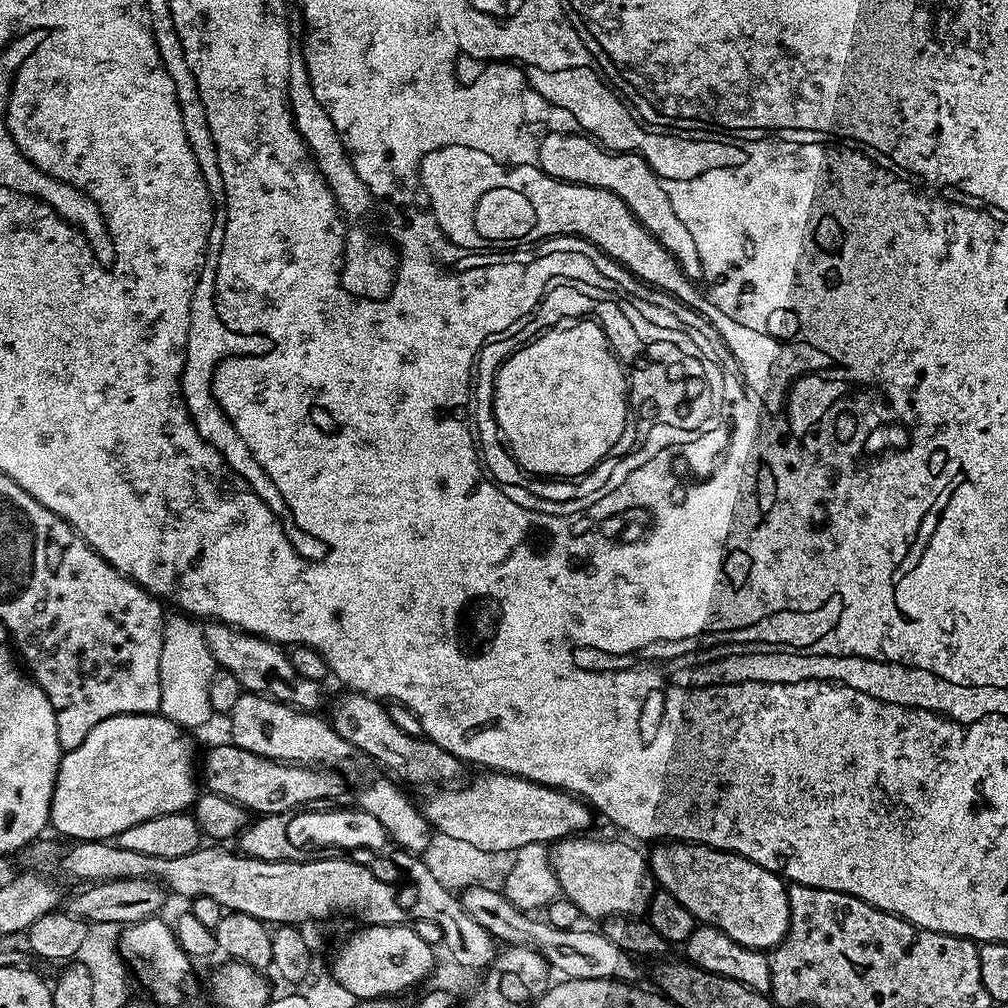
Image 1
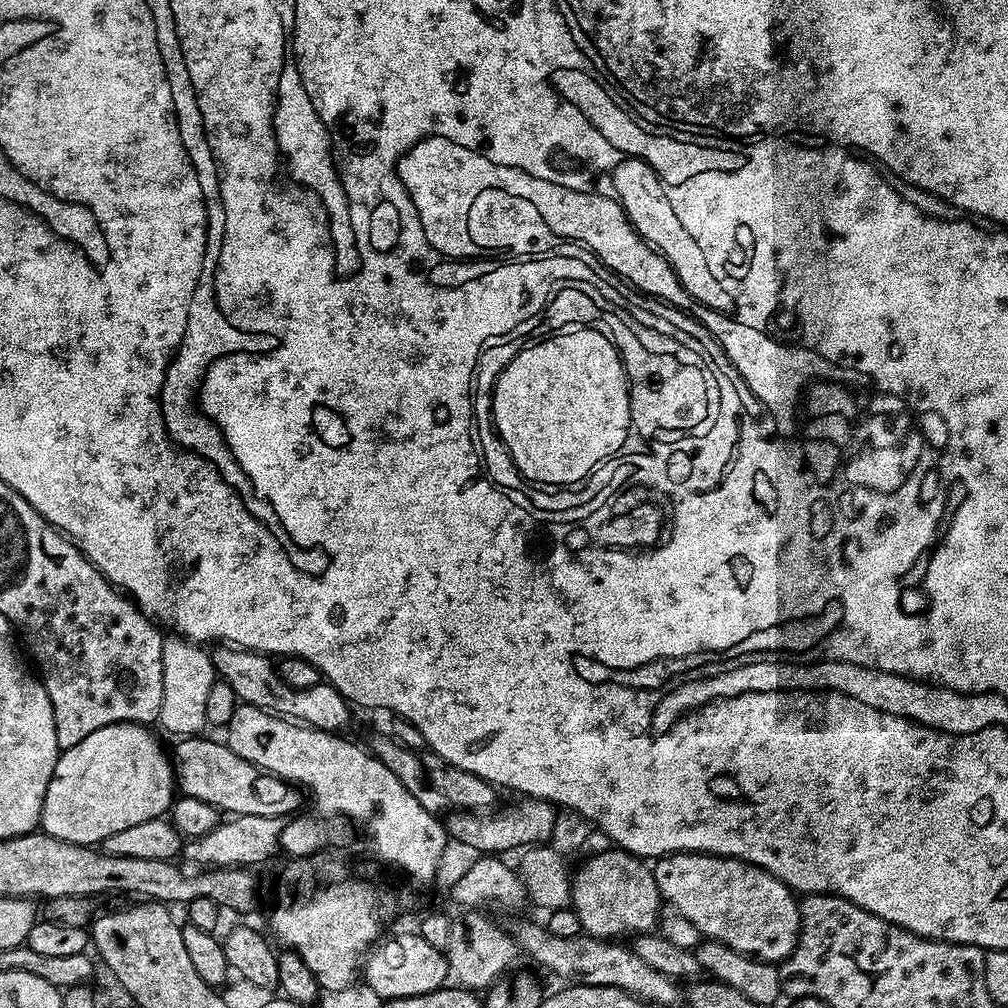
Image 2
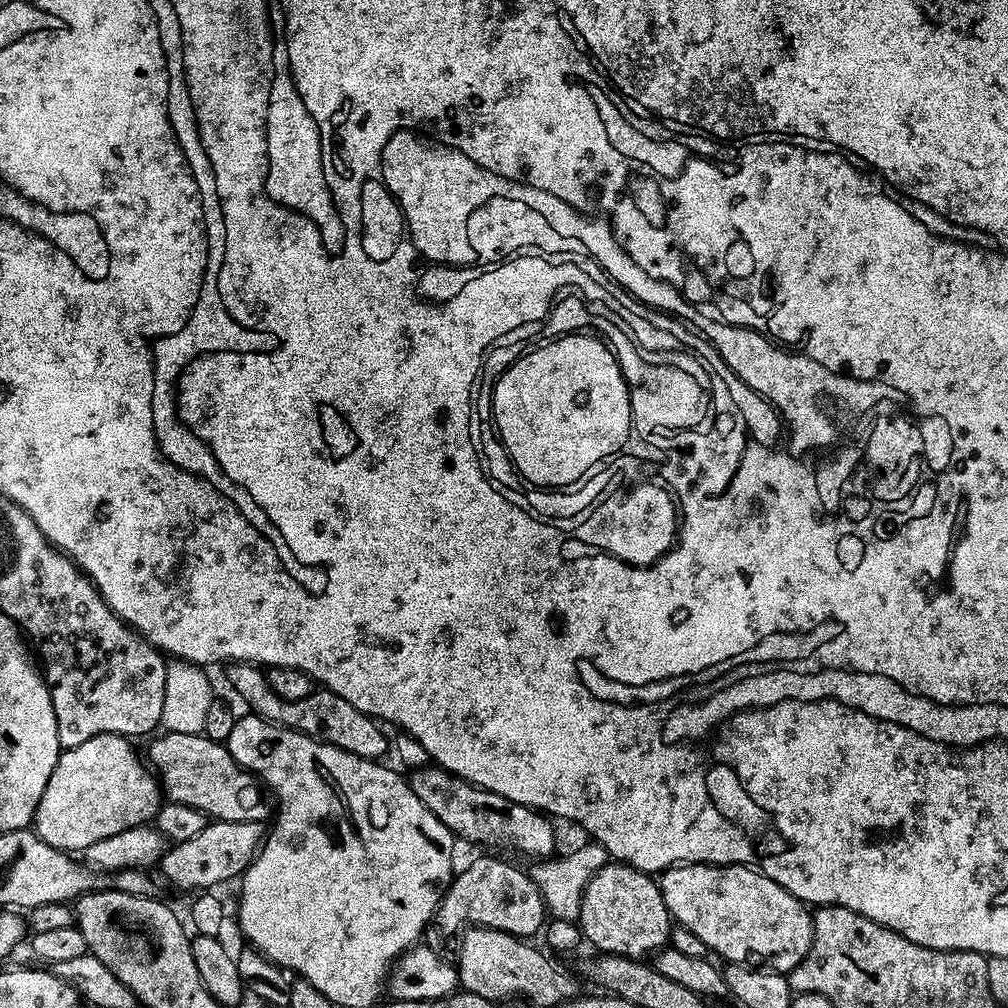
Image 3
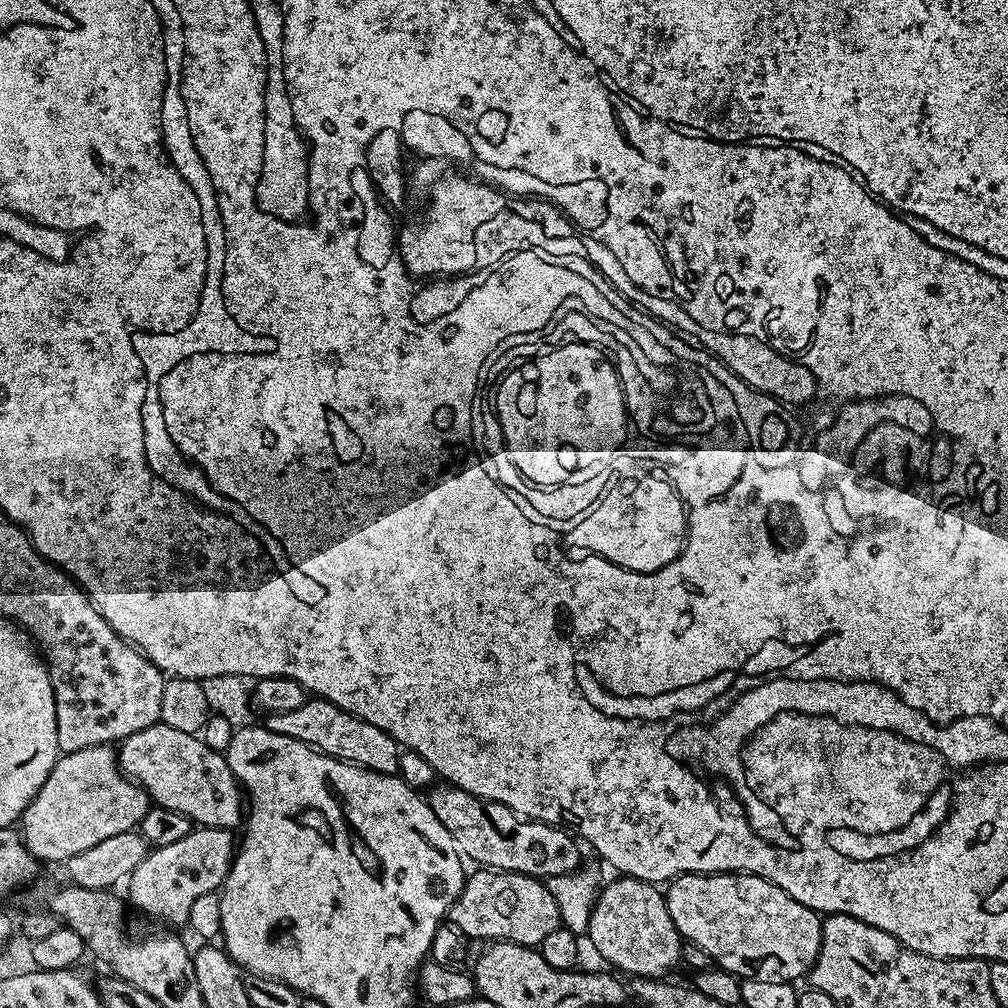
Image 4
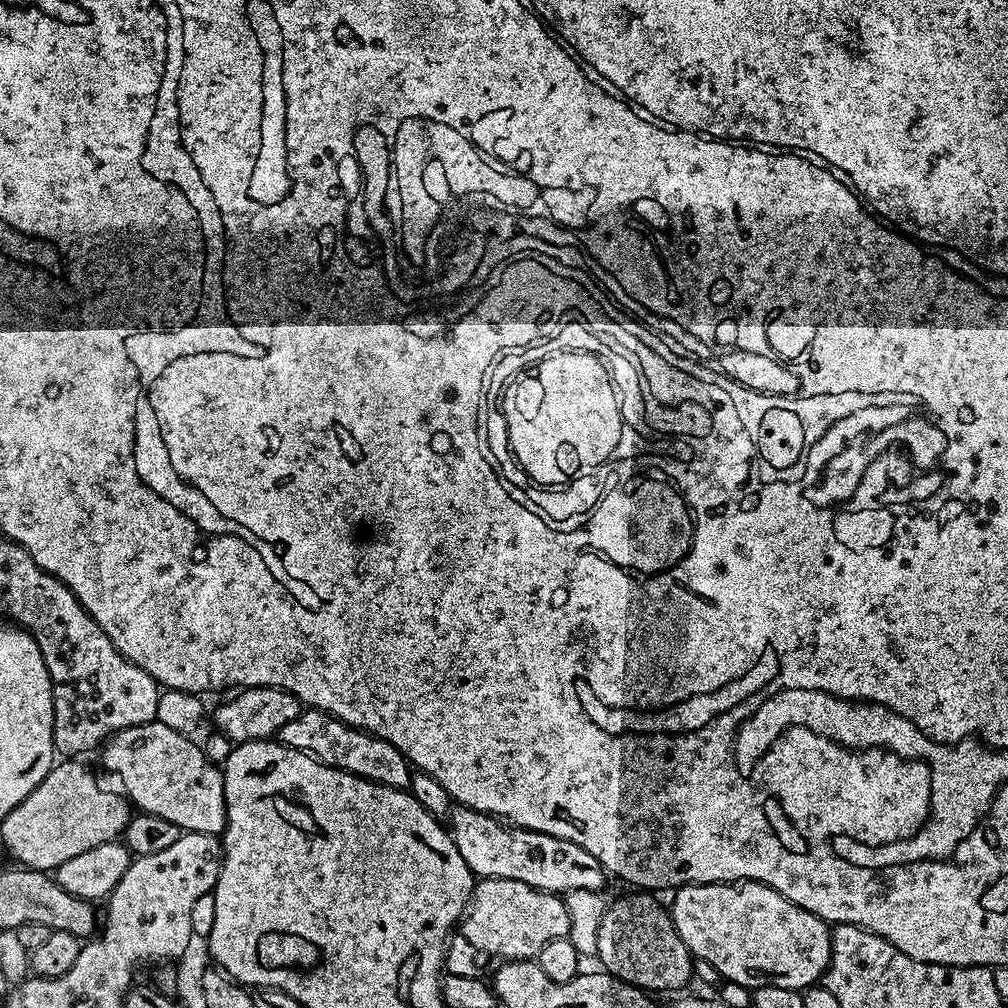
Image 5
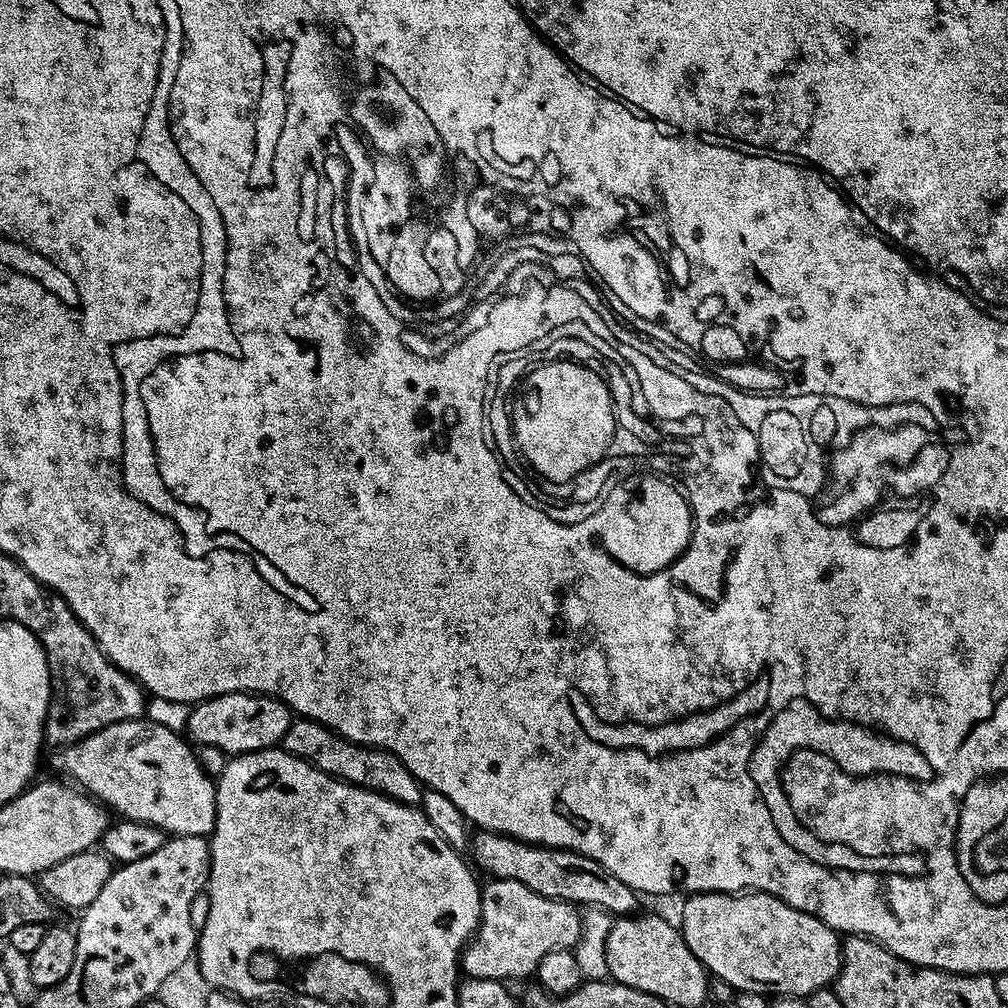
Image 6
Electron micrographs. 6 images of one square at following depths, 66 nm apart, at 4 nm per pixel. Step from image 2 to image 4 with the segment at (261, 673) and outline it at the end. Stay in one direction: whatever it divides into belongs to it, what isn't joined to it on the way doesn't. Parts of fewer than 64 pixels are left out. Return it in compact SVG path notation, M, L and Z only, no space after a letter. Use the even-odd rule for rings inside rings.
M309 698L298 710L269 715L266 726L274 730L274 734L286 734L286 738L308 744L323 756L332 756L344 764L357 764L387 776L399 773L400 743L390 738L386 730L378 730L378 726L334 706L334 702L329 700Z

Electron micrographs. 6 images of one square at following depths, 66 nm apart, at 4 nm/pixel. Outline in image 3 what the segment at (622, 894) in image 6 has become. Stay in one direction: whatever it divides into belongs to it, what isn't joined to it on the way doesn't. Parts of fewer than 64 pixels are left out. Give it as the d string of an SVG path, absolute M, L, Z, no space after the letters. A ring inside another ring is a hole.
M439 766L411 769L410 783L414 794L418 794L418 802L422 802L422 806L426 806L426 810L430 810L438 822L446 825L453 837L468 840L475 846L485 844L488 850L509 848L512 852L532 856L533 861L547 860L557 851L553 821L537 809L527 808L524 804L512 804L502 798L502 794L478 788Z

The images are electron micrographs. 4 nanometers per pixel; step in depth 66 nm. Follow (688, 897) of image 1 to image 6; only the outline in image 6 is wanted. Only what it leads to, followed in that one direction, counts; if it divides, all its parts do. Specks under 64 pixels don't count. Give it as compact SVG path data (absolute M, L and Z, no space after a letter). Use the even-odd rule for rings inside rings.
M747 890L738 893L730 892L696 892L684 904L684 913L678 919L678 927L684 934L686 946L690 946L690 950L698 957L700 963L711 975L718 978L726 978L726 982L730 982L730 986L734 986L737 992L763 992L769 997L777 996L798 996L807 998L811 992L819 988L827 988L835 981L836 975L840 973L840 950L842 947L841 937L830 926L826 926L818 918L814 918L810 914L806 914L802 910L798 910L794 906L790 906L786 902L782 902L777 896L771 896L765 892L749 892Z

